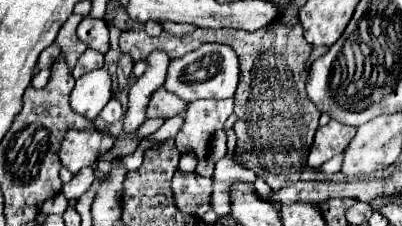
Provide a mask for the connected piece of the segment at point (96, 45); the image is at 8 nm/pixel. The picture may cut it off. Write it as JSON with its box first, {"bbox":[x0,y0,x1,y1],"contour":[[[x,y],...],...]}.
{"bbox":[78,16,108,54],"contour":[[[86,16],[78,24],[78,40],[84,42],[88,48],[94,48],[94,50],[106,54],[106,50],[108,50],[108,26],[106,26],[106,22]]]}

